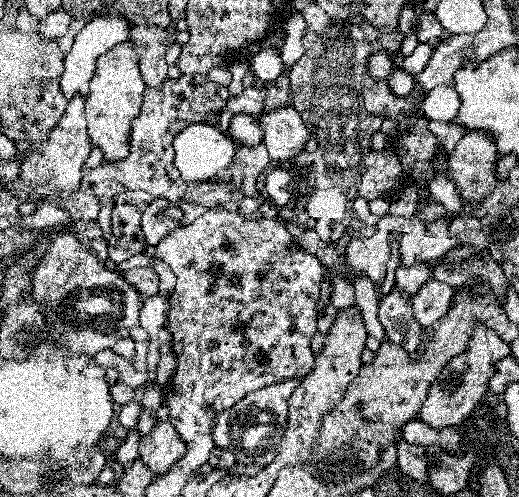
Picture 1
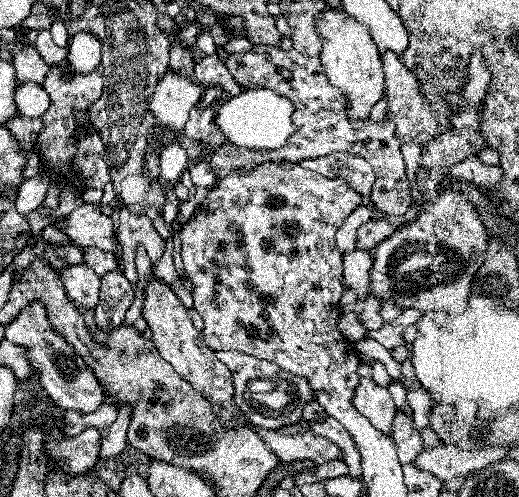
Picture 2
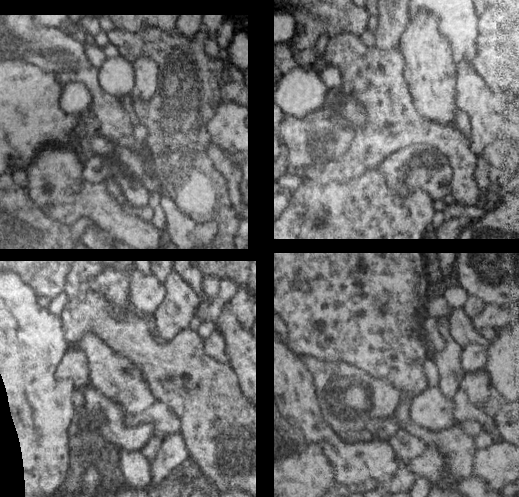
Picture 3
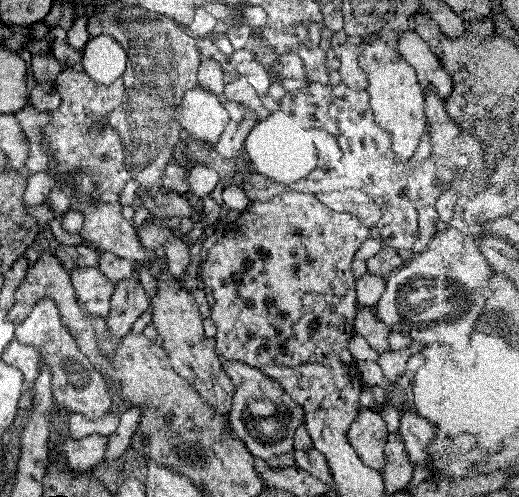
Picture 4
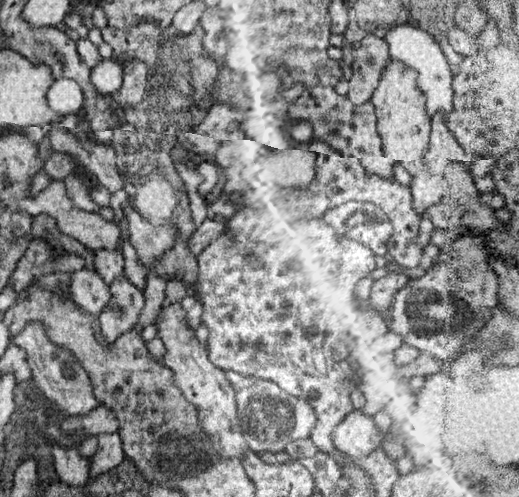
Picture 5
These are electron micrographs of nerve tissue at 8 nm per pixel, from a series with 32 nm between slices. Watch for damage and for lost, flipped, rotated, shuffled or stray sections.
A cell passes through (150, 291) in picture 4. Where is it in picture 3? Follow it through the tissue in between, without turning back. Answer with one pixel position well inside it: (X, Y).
(185, 234)

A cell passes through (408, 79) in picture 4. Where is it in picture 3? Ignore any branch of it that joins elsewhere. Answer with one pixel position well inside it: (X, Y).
(429, 68)

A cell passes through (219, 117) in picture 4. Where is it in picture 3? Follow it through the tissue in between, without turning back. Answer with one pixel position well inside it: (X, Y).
(227, 130)

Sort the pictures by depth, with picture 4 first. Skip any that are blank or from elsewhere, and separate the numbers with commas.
4, 2, 1, 5, 3

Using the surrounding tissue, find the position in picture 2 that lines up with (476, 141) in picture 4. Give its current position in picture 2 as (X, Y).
(435, 83)

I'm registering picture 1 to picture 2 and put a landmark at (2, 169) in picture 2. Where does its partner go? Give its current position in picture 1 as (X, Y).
(476, 168)

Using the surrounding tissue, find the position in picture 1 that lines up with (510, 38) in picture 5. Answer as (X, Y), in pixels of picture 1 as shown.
(6, 26)

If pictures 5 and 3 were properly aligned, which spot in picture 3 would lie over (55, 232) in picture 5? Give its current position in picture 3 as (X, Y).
(98, 235)

